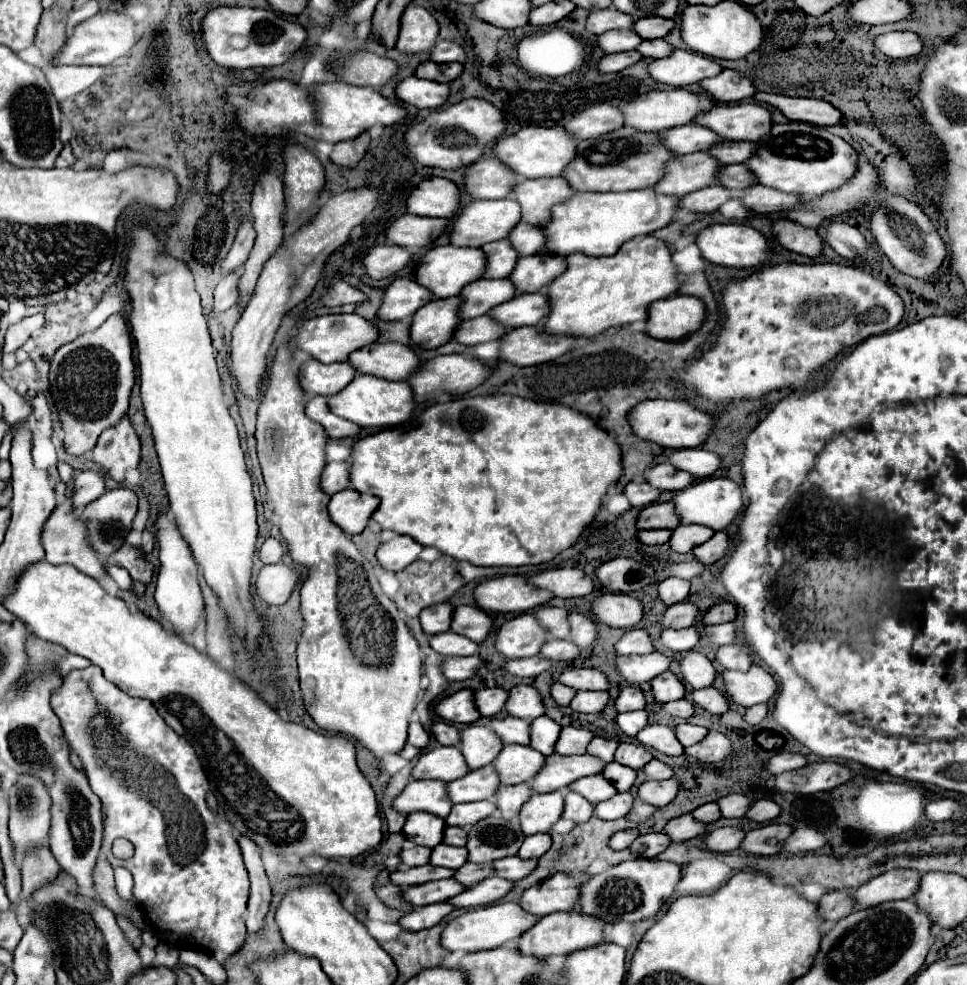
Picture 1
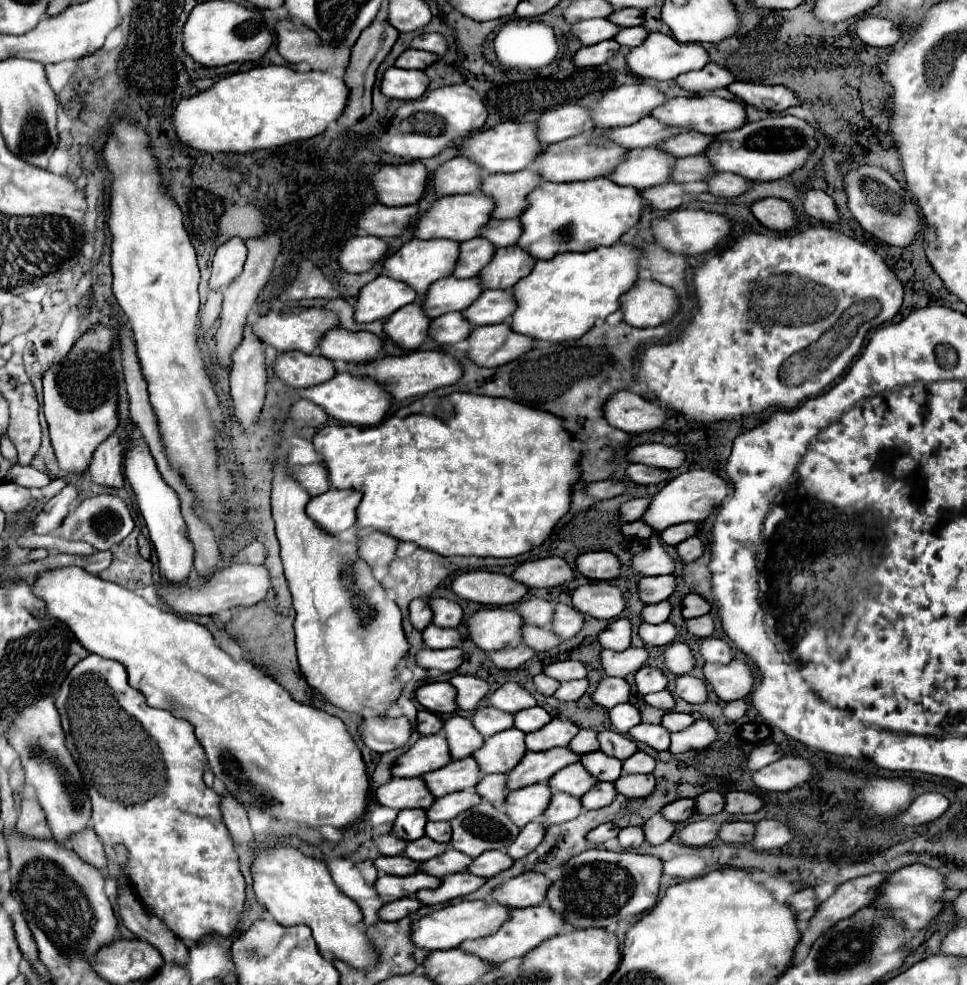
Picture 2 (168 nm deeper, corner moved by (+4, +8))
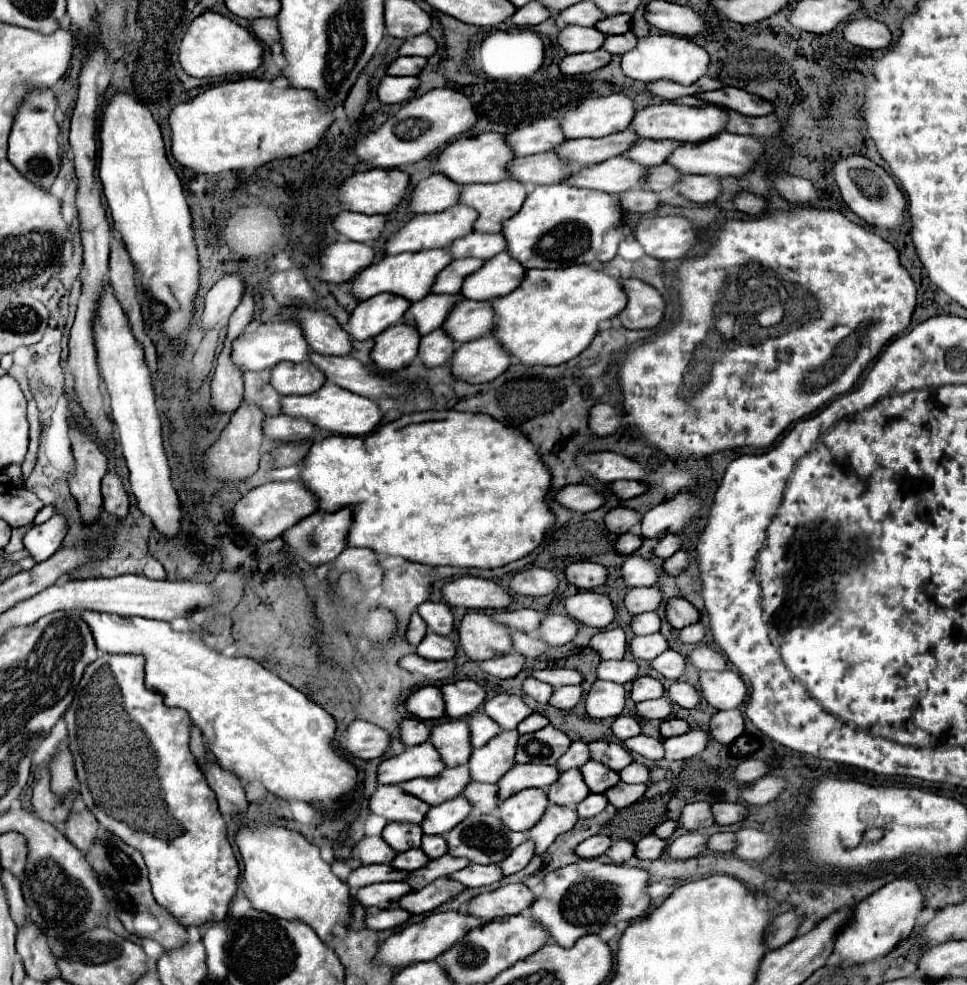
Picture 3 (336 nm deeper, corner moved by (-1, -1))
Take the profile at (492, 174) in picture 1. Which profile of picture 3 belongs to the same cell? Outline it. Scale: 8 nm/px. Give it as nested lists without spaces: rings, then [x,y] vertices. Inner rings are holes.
[[[432,174],[416,184],[408,198],[408,212],[410,214],[430,214],[442,212],[458,202],[460,188],[456,182],[450,182],[442,174]]]

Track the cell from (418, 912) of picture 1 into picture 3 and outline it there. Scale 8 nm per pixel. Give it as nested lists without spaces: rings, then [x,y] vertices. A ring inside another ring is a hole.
[[[386,908],[380,912],[368,912],[366,914],[366,928],[370,930],[388,930],[398,928],[410,918],[410,912],[402,908]]]

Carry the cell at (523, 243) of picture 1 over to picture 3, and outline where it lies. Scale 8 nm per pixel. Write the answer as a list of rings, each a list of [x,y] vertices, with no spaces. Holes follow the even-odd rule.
[[[472,232],[462,236],[460,240],[454,240],[448,250],[452,258],[480,258],[480,260],[490,260],[492,256],[504,252],[506,240],[502,234],[482,234],[482,232]]]

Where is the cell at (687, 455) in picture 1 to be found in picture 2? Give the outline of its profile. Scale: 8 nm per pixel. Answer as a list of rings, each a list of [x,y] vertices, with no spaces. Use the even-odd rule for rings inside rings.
[[[661,443],[637,445],[627,455],[629,463],[643,463],[643,465],[653,465],[653,467],[657,467],[657,465],[683,465],[685,459],[687,459],[687,455],[681,449],[661,445]]]

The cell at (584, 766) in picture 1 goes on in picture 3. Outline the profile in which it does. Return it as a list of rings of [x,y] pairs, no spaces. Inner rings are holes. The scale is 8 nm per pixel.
[[[528,764],[528,766],[512,766],[496,784],[498,786],[498,798],[506,800],[512,794],[524,790],[524,788],[546,788],[560,776],[556,766],[546,764]]]

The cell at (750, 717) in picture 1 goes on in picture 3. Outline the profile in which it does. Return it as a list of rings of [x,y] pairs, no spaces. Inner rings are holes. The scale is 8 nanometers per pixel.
[[[740,710],[716,712],[710,720],[710,736],[720,744],[732,744],[744,732],[744,718]]]

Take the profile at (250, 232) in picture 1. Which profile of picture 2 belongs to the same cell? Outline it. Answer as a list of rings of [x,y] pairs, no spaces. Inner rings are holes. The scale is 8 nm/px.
[[[233,237],[231,241],[225,241],[213,257],[209,287],[211,289],[227,287],[241,273],[245,257],[247,257],[245,241],[239,241],[239,237]]]

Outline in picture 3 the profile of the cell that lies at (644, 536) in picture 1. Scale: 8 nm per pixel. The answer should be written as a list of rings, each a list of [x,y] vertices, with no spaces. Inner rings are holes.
[[[626,532],[626,534],[622,534],[616,540],[616,546],[614,548],[616,548],[618,554],[634,554],[640,548],[640,544],[642,544],[642,538],[640,536]]]

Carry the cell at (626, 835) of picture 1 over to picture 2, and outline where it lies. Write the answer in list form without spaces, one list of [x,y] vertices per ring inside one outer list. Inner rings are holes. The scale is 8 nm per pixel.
[[[603,823],[603,825],[595,827],[595,829],[587,835],[587,839],[593,841],[593,843],[605,843],[605,841],[609,841],[609,839],[615,839],[617,835],[619,835],[619,827],[617,827],[615,823]]]

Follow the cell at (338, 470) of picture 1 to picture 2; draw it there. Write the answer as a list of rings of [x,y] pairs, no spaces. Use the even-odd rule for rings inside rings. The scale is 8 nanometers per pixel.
[[[313,463],[313,465],[297,465],[291,469],[293,477],[309,491],[311,497],[321,495],[331,489],[327,469],[323,463]]]

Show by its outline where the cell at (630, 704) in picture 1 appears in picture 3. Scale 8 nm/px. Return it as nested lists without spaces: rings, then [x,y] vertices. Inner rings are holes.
[[[596,680],[586,694],[586,712],[592,718],[616,718],[624,708],[624,686]]]

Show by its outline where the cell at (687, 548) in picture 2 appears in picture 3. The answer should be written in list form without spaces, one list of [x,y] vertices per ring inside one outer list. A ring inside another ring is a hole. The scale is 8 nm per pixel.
[[[678,550],[676,554],[672,554],[668,560],[664,560],[662,568],[668,576],[678,576],[684,568],[688,566],[688,552],[684,550]]]

